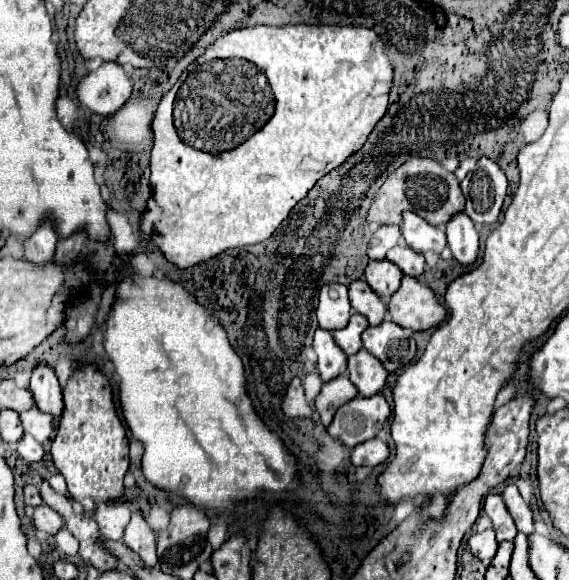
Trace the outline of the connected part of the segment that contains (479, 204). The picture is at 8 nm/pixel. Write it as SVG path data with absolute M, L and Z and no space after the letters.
M480 158L476 170L462 182L462 194L466 196L464 212L482 224L494 224L500 216L500 208L506 198L508 180L500 166L490 158Z

